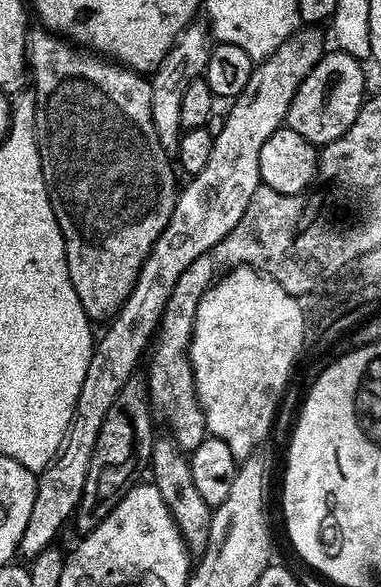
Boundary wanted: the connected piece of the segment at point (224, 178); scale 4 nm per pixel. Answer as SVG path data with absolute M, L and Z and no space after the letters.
M305 26L293 33L280 44L270 56L260 61L254 67L247 86L241 95L232 101L229 112L224 113L225 121L223 130L213 138L211 146L211 158L207 158L207 166L199 170L189 181L189 185L182 187L177 193L175 210L155 246L149 252L149 257L143 262L143 266L137 275L135 286L128 298L121 303L115 315L108 321L105 333L100 333L99 339L94 343L91 362L87 362L87 375L83 377L83 386L79 386L79 398L75 402L73 421L69 423L69 432L65 436L65 443L56 460L37 476L37 493L35 494L35 506L31 508L31 518L27 522L27 530L23 530L23 538L19 549L20 555L32 558L50 547L57 536L57 531L65 524L65 519L72 517L77 511L77 504L83 494L83 486L87 482L87 470L91 466L91 454L95 450L95 438L99 438L99 426L103 426L103 418L107 418L107 410L111 410L111 402L121 393L121 387L126 384L138 371L137 363L142 363L147 349L150 347L153 333L157 331L157 324L163 314L163 306L167 306L167 298L171 298L171 290L175 290L175 282L179 282L179 274L195 262L203 253L218 244L235 226L239 226L239 218L243 218L243 210L247 210L247 202L251 202L251 194L255 194L257 188L262 187L261 175L259 174L259 150L263 148L263 142L275 134L275 130L285 124L285 116L289 113L291 102L297 93L297 87L303 82L303 78L315 67L327 51L325 36L322 29L317 26Z

